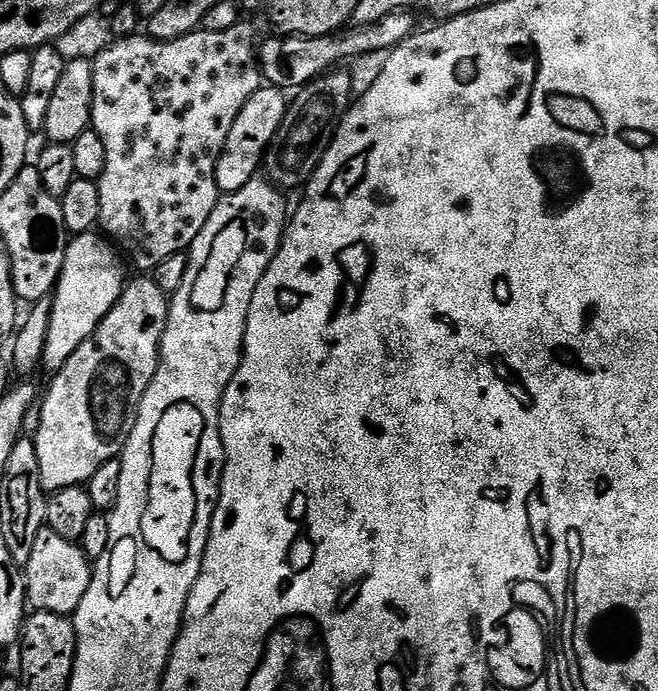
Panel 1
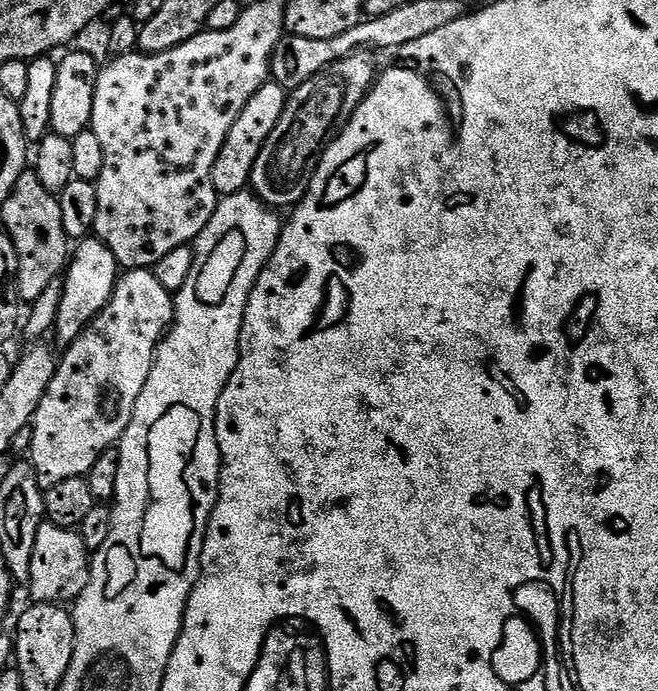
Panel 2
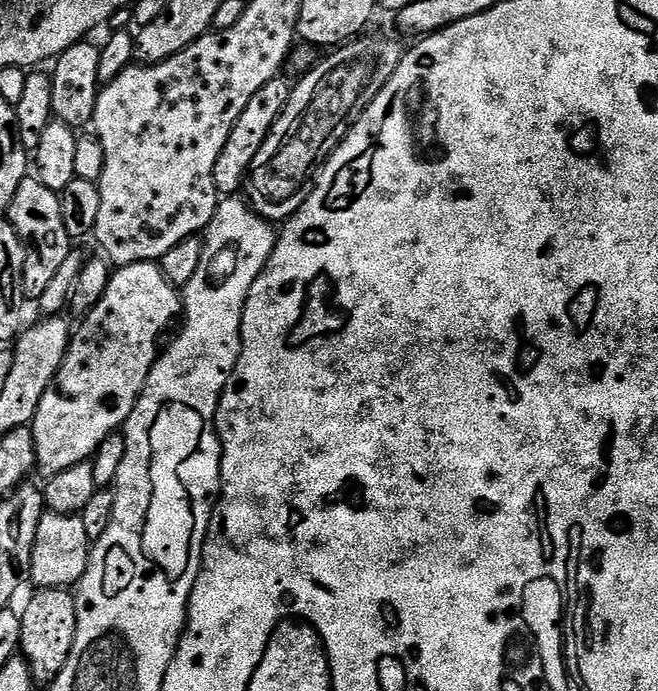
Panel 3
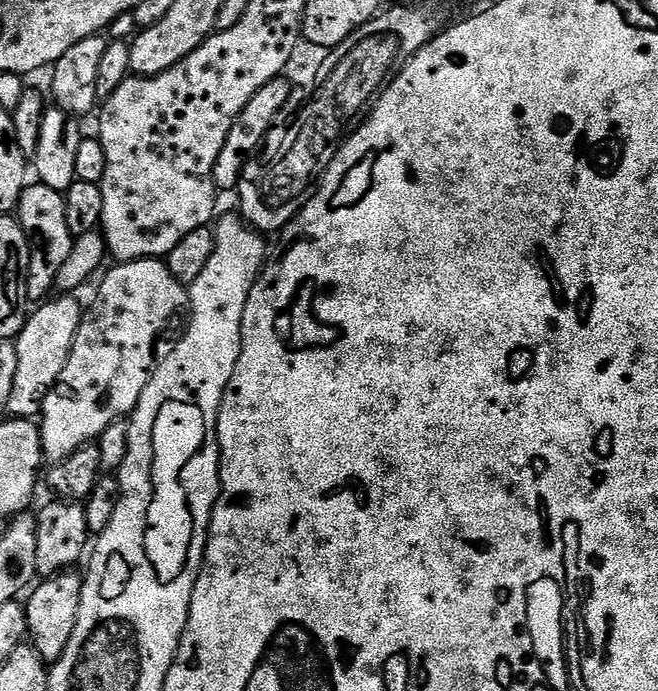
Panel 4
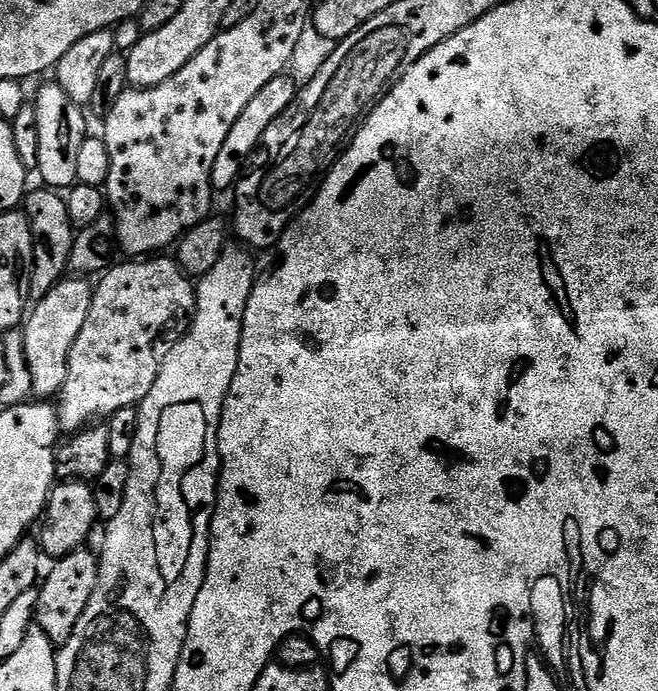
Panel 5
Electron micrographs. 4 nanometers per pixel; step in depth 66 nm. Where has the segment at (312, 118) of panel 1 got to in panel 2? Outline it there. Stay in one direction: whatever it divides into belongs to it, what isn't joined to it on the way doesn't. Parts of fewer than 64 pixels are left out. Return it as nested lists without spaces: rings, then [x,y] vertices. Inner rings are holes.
[[[361,50],[353,56],[334,62],[326,70],[314,74],[310,82],[291,89],[288,105],[274,126],[274,134],[266,138],[258,162],[254,162],[250,188],[263,204],[273,210],[291,209],[308,193],[310,182],[322,162],[322,154],[336,141],[336,135],[347,126],[356,107],[368,95],[378,75],[371,51]]]

